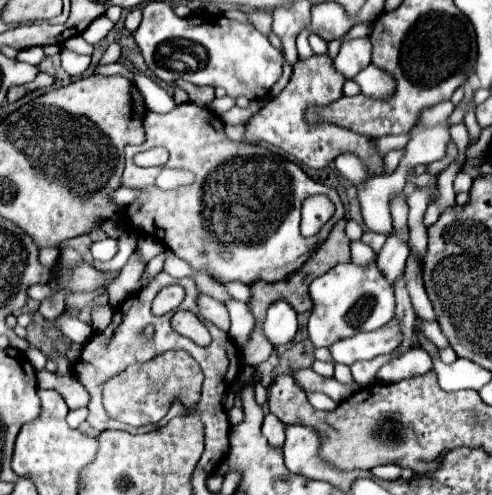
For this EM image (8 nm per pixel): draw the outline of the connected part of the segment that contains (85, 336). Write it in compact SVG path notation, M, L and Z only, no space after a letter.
M61 312L61 316L57 316L55 328L61 330L75 344L85 344L93 336L93 328L69 312Z

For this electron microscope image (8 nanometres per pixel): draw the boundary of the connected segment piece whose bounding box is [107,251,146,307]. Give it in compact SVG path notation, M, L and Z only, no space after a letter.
M134 251L118 277L108 286L109 304L112 307L120 307L125 300L141 289L140 278L145 266L139 253Z

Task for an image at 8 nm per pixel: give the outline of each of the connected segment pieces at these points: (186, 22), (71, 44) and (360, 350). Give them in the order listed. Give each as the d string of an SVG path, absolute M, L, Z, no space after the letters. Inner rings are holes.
M149 2L143 8L141 26L135 32L139 50L155 76L165 82L179 78L197 86L221 86L231 98L245 96L261 100L281 78L283 54L253 24L229 20L225 16L189 16L179 18L169 4ZM179 40L179 42L175 42Z
M75 36L71 40L65 40L63 42L63 48L65 50L71 50L71 52L77 52L77 54L91 54L93 52L93 46L87 44L81 36Z
M391 320L379 330L359 332L353 338L345 338L335 342L329 350L335 362L351 366L359 360L373 360L381 354L393 352L401 344L401 328L397 320Z

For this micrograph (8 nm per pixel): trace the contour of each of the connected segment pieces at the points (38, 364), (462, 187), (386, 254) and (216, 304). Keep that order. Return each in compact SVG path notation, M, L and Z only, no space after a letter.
M29 348L27 352L25 352L25 356L31 360L31 364L35 366L35 370L39 372L43 366L45 366L45 356L43 356L43 352L41 350L37 350L37 348Z
M459 172L455 176L455 192L469 192L471 190L471 184L473 184L473 178L467 174L467 172Z
M391 234L387 238L383 250L377 256L377 266L391 284L395 284L395 280L399 280L399 276L403 276L407 256L409 256L407 244L403 244L395 234Z
M201 294L197 298L197 306L199 306L199 312L205 320L211 320L213 324L217 324L225 332L229 330L229 314L227 314L225 304L221 304L219 300L215 300L207 294Z

